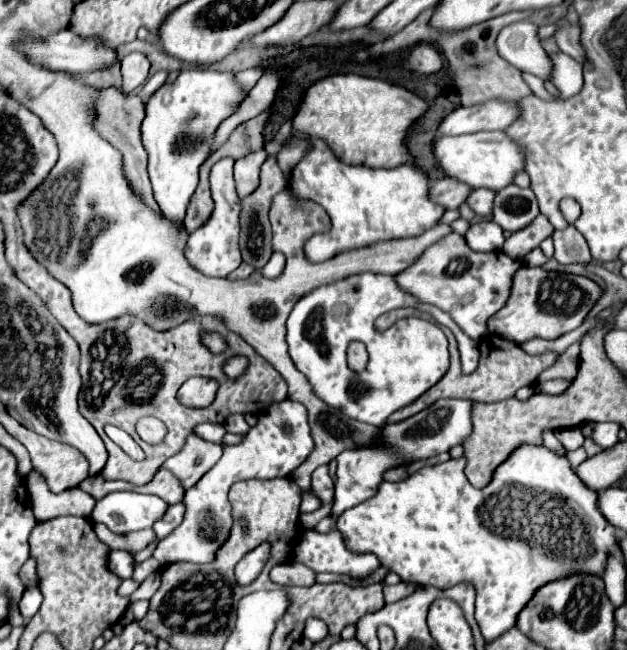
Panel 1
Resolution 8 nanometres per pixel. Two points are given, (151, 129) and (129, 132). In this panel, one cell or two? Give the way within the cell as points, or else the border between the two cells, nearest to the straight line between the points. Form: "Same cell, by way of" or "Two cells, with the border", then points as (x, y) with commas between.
Two cells, with the border (145, 101), (145, 118), (141, 125), (142, 140), (148, 151), (147, 173), (151, 182), (153, 197), (158, 203), (159, 209)

